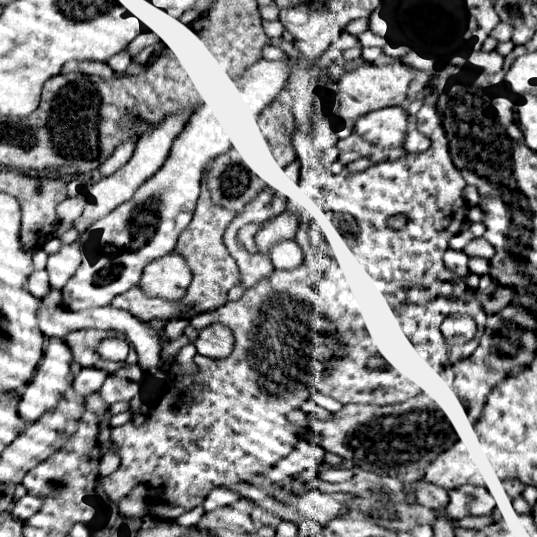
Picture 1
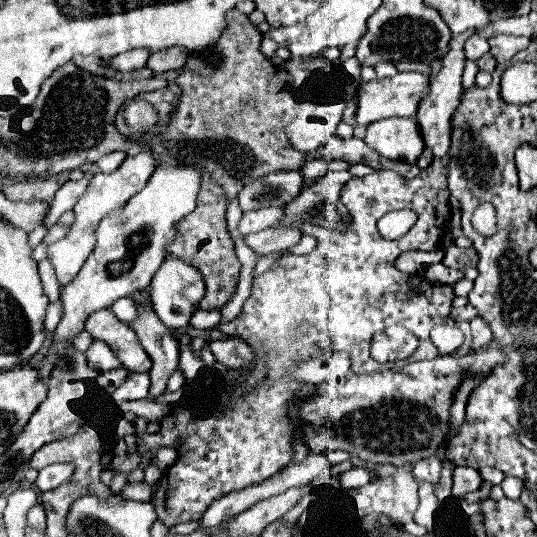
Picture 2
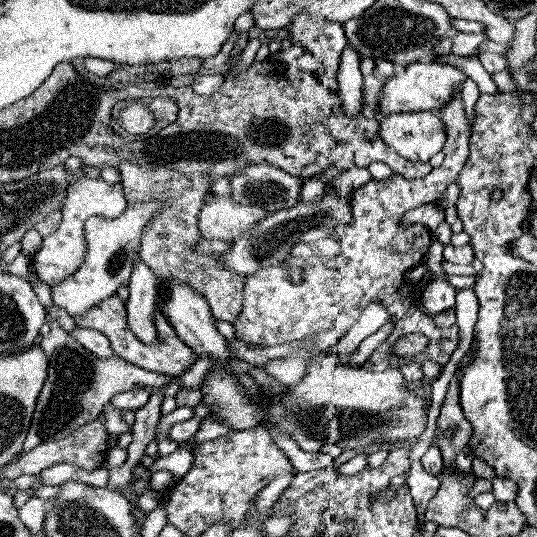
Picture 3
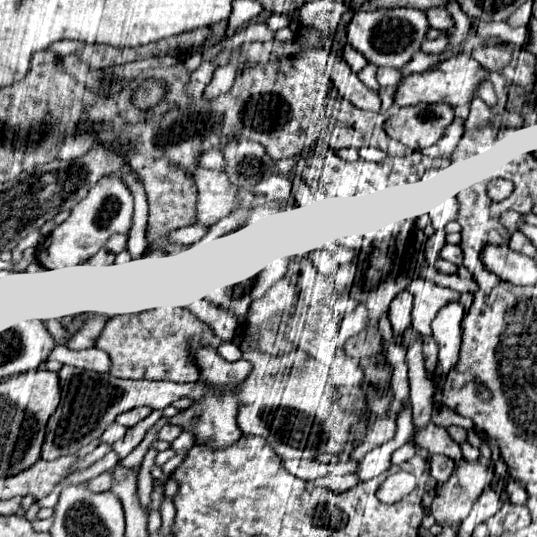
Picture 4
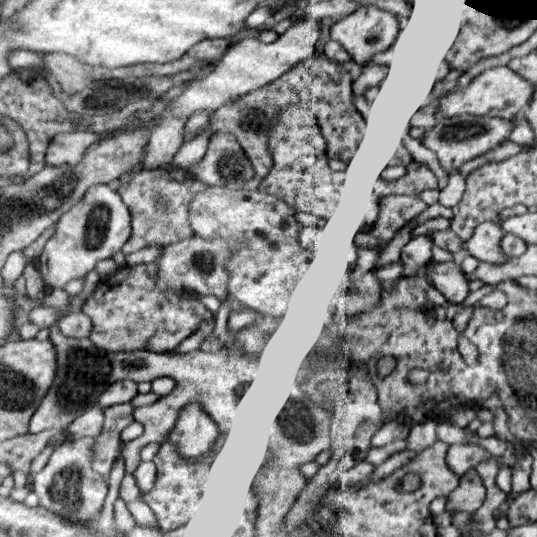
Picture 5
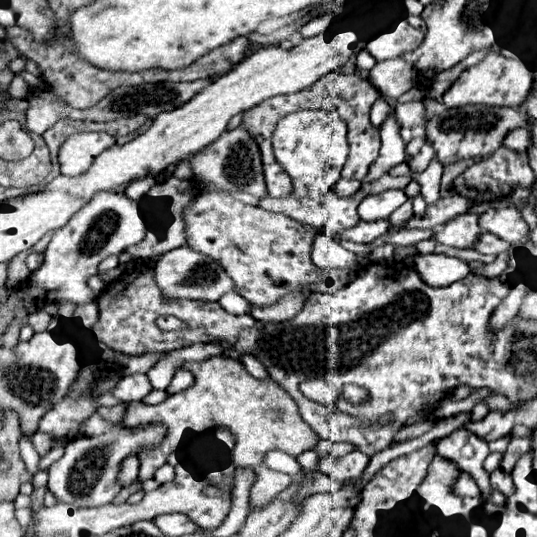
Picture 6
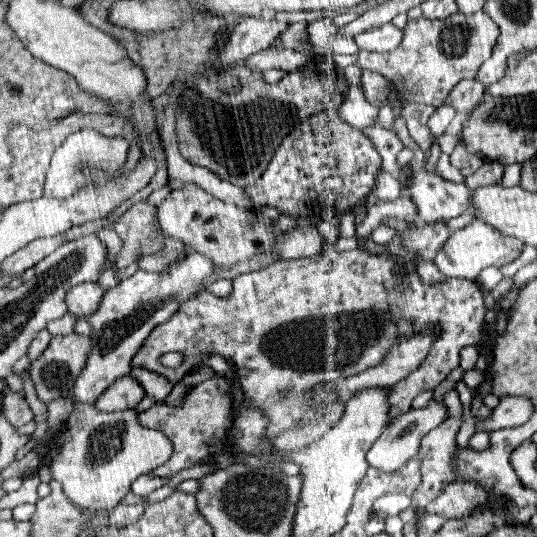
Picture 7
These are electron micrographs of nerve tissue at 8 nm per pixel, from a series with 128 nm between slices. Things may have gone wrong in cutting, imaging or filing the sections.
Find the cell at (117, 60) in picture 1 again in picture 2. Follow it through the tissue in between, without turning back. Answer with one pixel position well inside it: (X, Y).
(173, 59)

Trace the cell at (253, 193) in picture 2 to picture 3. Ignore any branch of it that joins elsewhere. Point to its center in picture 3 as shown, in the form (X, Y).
(267, 188)

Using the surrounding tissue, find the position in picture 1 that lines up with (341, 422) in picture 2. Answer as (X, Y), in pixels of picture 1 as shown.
(327, 431)

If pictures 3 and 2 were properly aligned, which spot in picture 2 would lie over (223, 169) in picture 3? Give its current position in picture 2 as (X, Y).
(231, 170)

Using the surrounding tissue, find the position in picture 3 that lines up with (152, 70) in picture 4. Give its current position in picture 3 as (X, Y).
(153, 96)

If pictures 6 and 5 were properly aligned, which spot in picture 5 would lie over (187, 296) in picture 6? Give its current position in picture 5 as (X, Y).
(172, 295)

